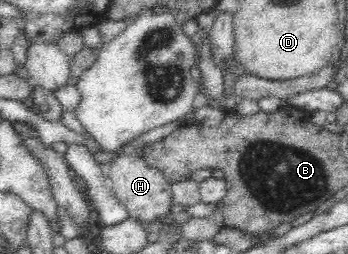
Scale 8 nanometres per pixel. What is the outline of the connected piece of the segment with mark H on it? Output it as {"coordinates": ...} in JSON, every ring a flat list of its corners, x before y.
{"coordinates":[[120,154,108,165,111,189,116,199,127,209,129,217,157,224,159,218,168,216,172,204,171,184,165,176,139,154]]}

